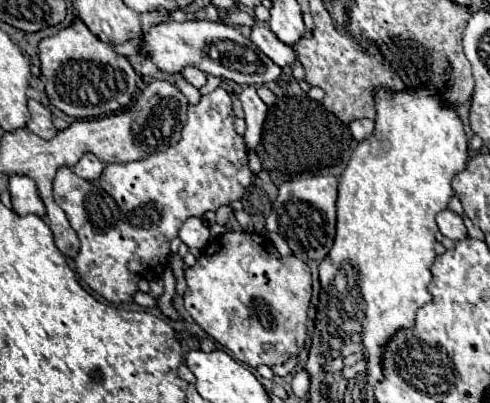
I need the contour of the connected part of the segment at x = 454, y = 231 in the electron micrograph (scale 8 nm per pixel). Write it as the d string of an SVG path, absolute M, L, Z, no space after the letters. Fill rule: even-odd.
M444 209L442 213L438 213L436 215L436 223L438 223L438 229L442 231L442 235L448 237L448 239L452 239L452 241L460 241L460 239L468 237L466 227L462 223L462 217L456 215L450 209Z

